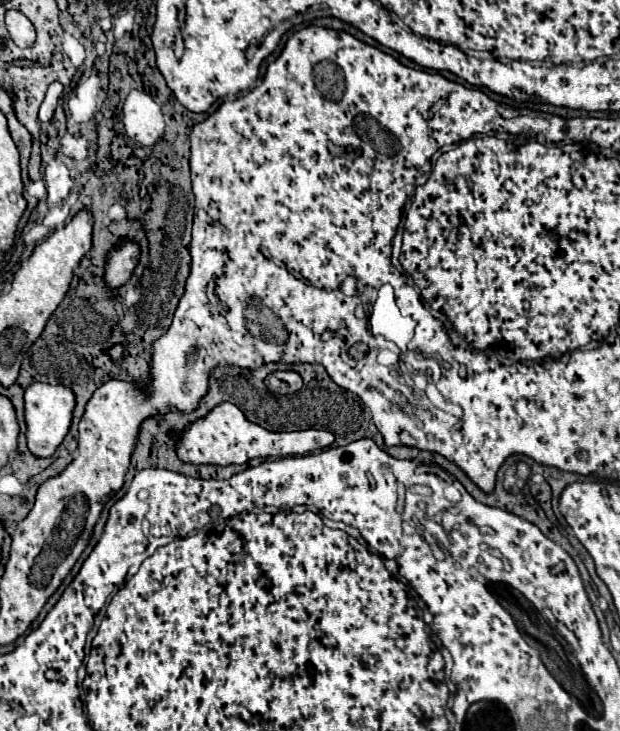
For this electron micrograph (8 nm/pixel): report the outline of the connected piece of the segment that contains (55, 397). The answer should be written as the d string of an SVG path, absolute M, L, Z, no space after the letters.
M33 382L25 390L27 446L35 456L47 458L57 450L57 446L63 442L63 438L69 432L69 426L73 420L73 408L75 408L75 392L63 384L53 386L53 384L45 384L45 382Z

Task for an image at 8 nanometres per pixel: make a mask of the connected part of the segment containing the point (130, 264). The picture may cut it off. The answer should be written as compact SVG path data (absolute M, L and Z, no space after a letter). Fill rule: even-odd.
M123 242L119 250L113 250L109 254L109 262L105 268L105 282L111 288L119 288L129 280L133 274L133 268L139 262L139 248L133 242Z

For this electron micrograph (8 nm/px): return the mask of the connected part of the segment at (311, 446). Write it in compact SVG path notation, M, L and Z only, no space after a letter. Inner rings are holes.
M229 402L213 408L205 418L197 420L189 430L181 432L177 440L177 456L183 462L193 464L245 464L251 458L281 458L297 456L327 448L333 444L333 434L327 430L303 430L303 432L269 432L257 424L251 424L243 412Z

